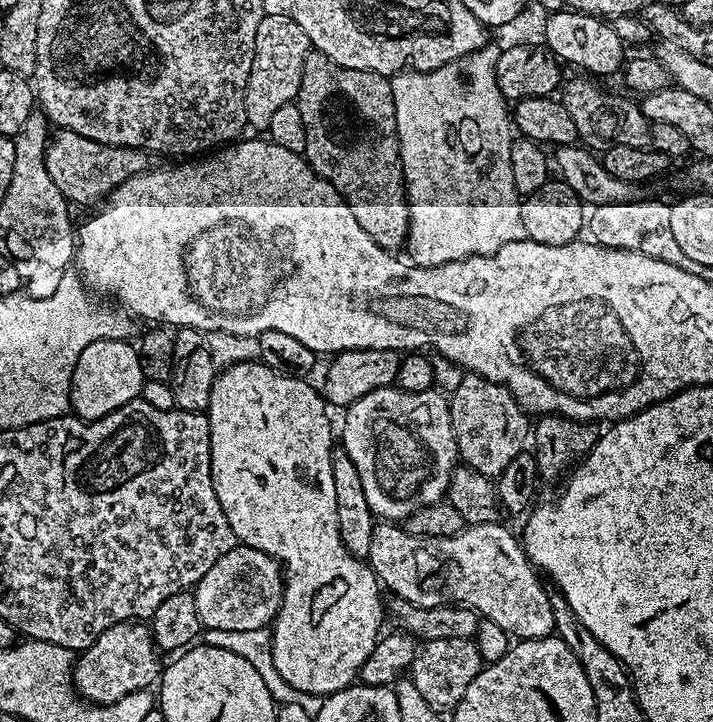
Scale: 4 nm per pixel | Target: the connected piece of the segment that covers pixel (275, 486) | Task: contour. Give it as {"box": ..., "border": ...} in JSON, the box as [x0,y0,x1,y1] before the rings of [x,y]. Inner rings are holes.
{"box":[206,362,386,697],"border":[[[263,362],[236,363],[223,369],[217,375],[214,386],[210,390],[210,402],[206,409],[208,417],[208,425],[210,426],[210,446],[212,447],[212,481],[214,482],[214,490],[218,494],[218,502],[222,506],[222,510],[229,520],[232,512],[236,512],[236,496],[232,496],[232,488],[236,488],[236,480],[232,480],[232,452],[236,452],[236,448],[232,448],[232,444],[236,444],[236,440],[256,440],[256,448],[240,448],[240,452],[256,452],[256,468],[248,468],[248,472],[256,472],[256,492],[248,492],[248,536],[243,536],[239,543],[248,545],[254,550],[265,552],[280,562],[283,571],[286,573],[286,588],[296,600],[284,598],[280,608],[271,625],[270,631],[272,635],[272,649],[274,666],[277,667],[278,674],[282,676],[295,690],[304,691],[310,695],[320,695],[329,697],[333,692],[340,692],[349,687],[359,677],[362,662],[366,662],[366,658],[370,658],[370,654],[374,650],[376,641],[382,635],[380,627],[384,624],[384,616],[386,620],[386,604],[382,599],[380,601],[380,592],[382,593],[382,585],[377,579],[375,573],[368,566],[362,567],[361,561],[355,556],[350,555],[346,550],[346,546],[340,537],[338,530],[338,506],[334,506],[334,472],[332,470],[332,458],[334,455],[334,447],[332,448],[332,424],[328,421],[328,412],[324,409],[324,400],[307,384],[307,379],[301,378],[296,374],[285,374],[283,372],[275,372]],[[360,576],[360,600],[336,600],[343,590],[344,584],[352,584]],[[308,592],[312,596],[316,596],[320,592],[320,596],[324,600],[304,600],[308,596]]]}

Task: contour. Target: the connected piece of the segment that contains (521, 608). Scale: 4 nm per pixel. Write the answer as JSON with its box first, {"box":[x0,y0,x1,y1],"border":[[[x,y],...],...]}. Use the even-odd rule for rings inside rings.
{"box":[420,522,556,640],"border":[[[502,522],[471,524],[450,536],[420,536],[420,544],[424,548],[424,556],[436,556],[440,560],[440,569],[436,572],[444,572],[444,576],[440,576],[440,584],[452,592],[452,596],[448,596],[451,603],[474,609],[487,623],[492,622],[516,640],[537,640],[553,635],[556,623],[547,589],[542,588],[541,577],[529,562],[517,535],[515,538],[504,525]]]}

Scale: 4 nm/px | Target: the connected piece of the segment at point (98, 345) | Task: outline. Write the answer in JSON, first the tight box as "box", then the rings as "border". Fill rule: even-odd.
{"box":[68,340,144,421],"border":[[[128,340],[90,342],[90,346],[78,354],[78,362],[72,371],[68,402],[79,419],[90,421],[106,418],[106,414],[133,403],[143,393],[144,382],[140,353],[135,343]]]}

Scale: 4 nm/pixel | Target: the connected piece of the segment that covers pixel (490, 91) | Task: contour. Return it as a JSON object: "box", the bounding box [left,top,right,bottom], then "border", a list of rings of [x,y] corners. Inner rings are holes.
{"box":[391,46,524,268],"border":[[[485,46],[464,57],[458,67],[449,66],[433,72],[405,70],[391,77],[400,170],[408,197],[406,252],[412,255],[409,256],[411,263],[419,267],[433,268],[464,260],[467,256],[491,256],[503,244],[524,236],[520,221],[522,197],[514,190],[514,178],[510,175],[514,128],[510,123],[509,105],[496,86],[497,55],[496,48]],[[459,76],[464,79],[464,84],[456,84]]]}

